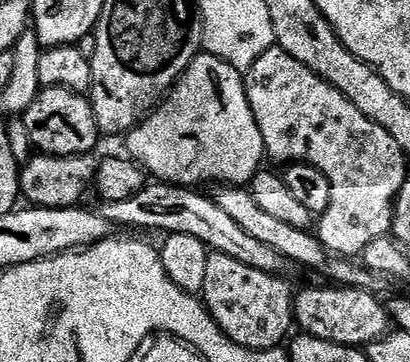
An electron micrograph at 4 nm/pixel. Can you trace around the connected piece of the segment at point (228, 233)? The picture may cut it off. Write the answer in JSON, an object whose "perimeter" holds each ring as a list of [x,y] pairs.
{"perimeter":[[[150,182],[140,194],[132,194],[132,198],[124,198],[124,202],[103,203],[100,211],[116,226],[147,228],[161,234],[192,234],[192,238],[200,238],[211,252],[228,254],[228,258],[236,258],[236,262],[244,262],[244,266],[252,266],[252,270],[264,270],[264,274],[285,277],[286,271],[291,271],[291,262],[284,254],[251,238],[209,195],[202,193],[201,196],[198,192],[201,191],[190,186]]]}

